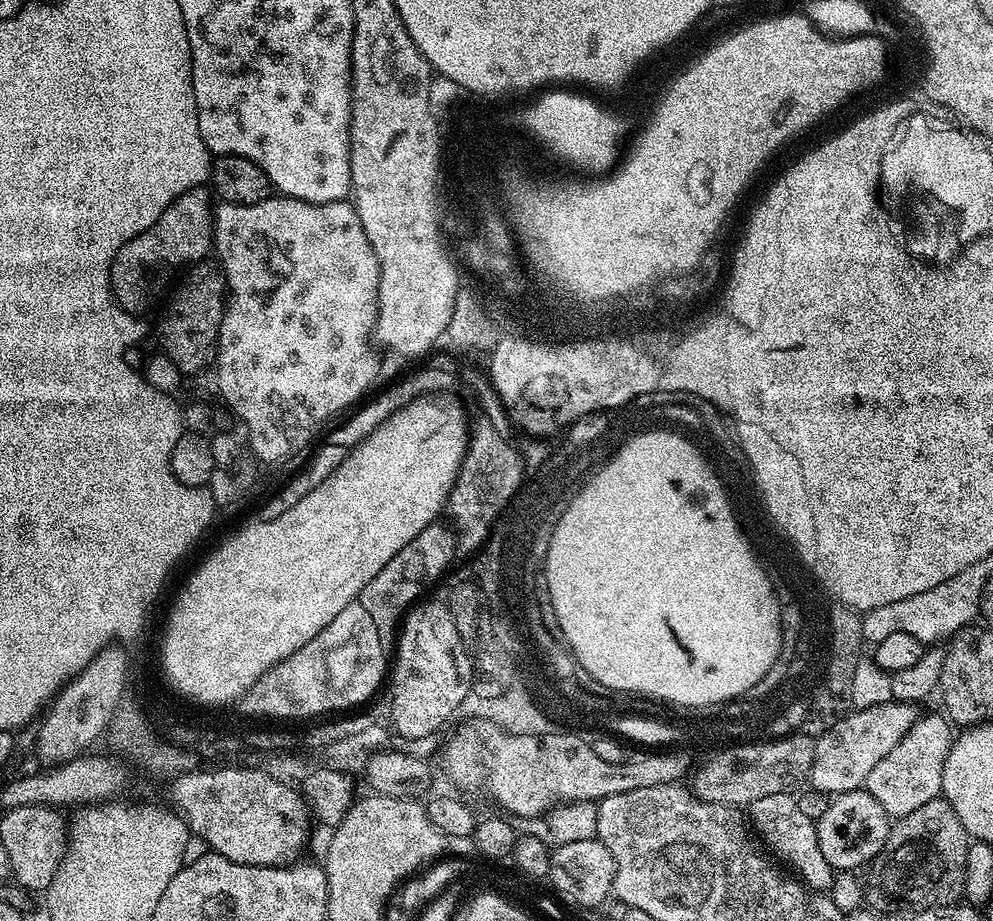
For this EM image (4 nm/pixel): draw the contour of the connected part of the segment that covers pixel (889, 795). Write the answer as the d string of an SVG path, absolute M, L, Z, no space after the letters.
M921 715L917 718L902 742L898 742L898 746L894 746L894 750L890 750L890 754L886 754L874 770L870 770L866 791L878 802L878 806L882 806L889 818L910 814L918 810L918 806L926 806L926 802L941 795L942 770L952 749L954 728L943 715L940 716Z

